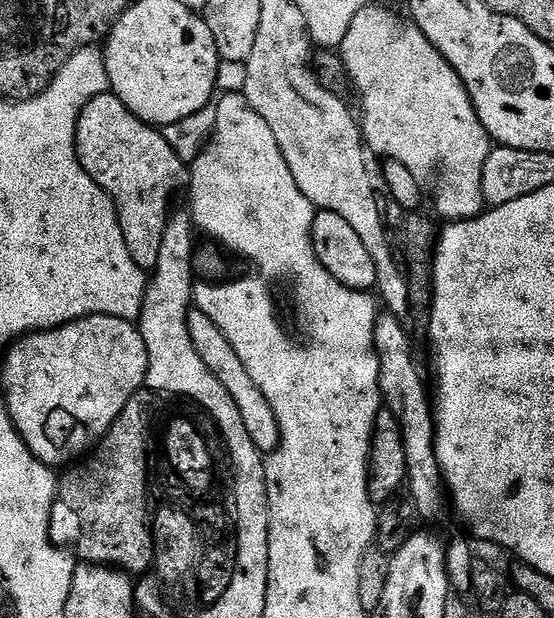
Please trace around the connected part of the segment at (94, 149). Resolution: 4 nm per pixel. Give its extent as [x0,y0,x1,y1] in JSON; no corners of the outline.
[76,94,182,266]

